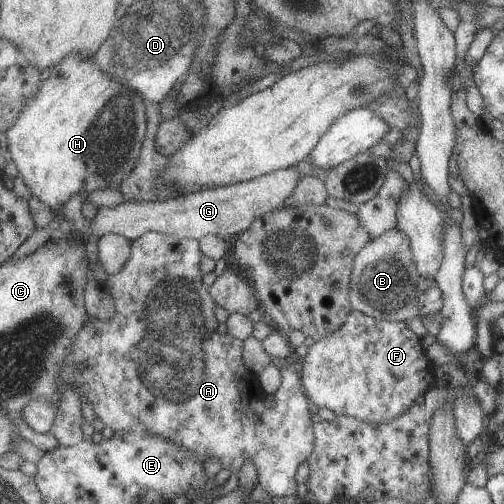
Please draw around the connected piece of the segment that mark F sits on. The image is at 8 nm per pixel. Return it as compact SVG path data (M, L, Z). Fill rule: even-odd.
M352 309L351 312L343 318L343 323L337 328L337 330L333 330L331 334L325 334L323 338L315 340L315 342L309 346L309 351L301 362L300 382L301 387L303 388L303 393L316 407L326 408L335 414L335 416L343 415L353 417L355 420L359 420L359 422L365 422L373 425L379 424L379 422L389 422L389 420L393 420L393 418L401 416L405 410L408 410L414 404L414 400L419 395L425 394L429 388L435 386L434 367L427 358L426 352L423 350L419 339L420 338L415 336L415 334L409 330L405 322L376 320L375 318L366 316L357 310Z

